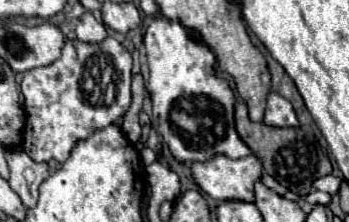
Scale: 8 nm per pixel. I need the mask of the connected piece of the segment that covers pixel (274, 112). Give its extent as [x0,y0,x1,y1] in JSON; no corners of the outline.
[265,92,299,126]

